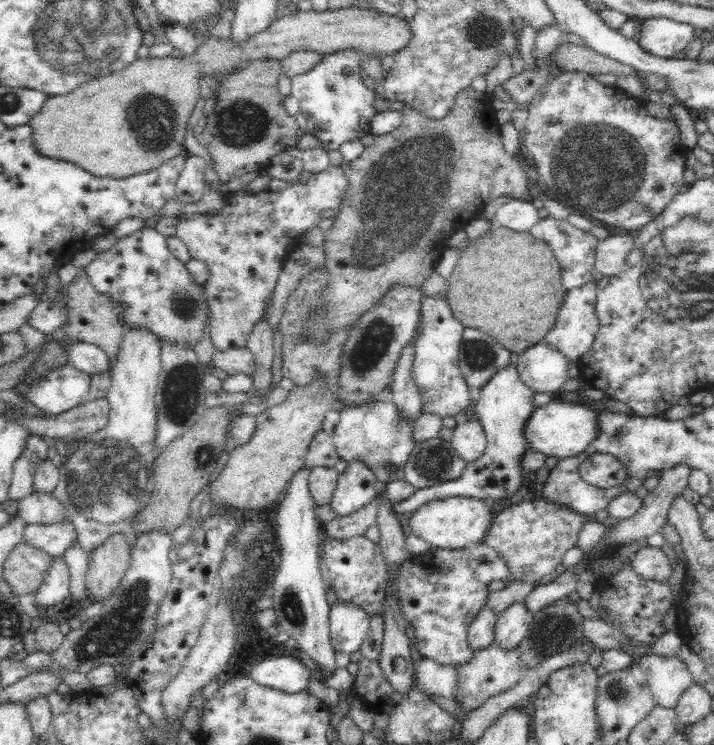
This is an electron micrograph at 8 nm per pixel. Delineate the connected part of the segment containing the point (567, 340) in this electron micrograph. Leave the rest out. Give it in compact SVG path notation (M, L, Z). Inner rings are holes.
M594 280L587 282L580 286L569 290L564 296L564 302L556 322L550 330L544 335L543 341L545 343L554 345L569 362L579 363L580 358L592 348L595 332L598 330L598 319L594 314L594 301L596 300L597 283Z

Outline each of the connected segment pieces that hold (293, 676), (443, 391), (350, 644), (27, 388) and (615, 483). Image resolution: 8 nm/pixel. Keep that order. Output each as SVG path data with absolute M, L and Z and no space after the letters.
M284 654L260 660L249 675L266 687L293 693L308 686L311 672L300 659Z
M430 296L421 300L420 336L416 338L412 378L422 395L425 411L438 413L442 418L454 416L470 402L470 390L459 367L458 343L462 338L462 326L453 316L443 298Z
M334 600L329 606L328 624L333 648L350 654L360 648L370 628L370 615L354 602Z
M70 363L54 365L41 377L26 379L24 373L13 386L42 413L57 415L89 398L89 374Z
M592 453L578 468L580 479L588 485L606 489L608 491L615 491L618 486L626 485L631 480L626 466L622 464L620 460L616 459L616 456L612 456L610 453Z

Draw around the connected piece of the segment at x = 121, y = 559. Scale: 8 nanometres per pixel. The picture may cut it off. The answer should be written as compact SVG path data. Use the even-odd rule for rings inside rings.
M116 533L107 536L102 544L89 552L85 582L92 602L104 602L124 576L131 554L128 553L124 535Z

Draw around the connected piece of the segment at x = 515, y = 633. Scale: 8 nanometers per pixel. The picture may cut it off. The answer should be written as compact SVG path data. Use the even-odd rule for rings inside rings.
M525 602L510 604L497 616L495 641L502 647L512 648L521 641L531 625L533 614Z

